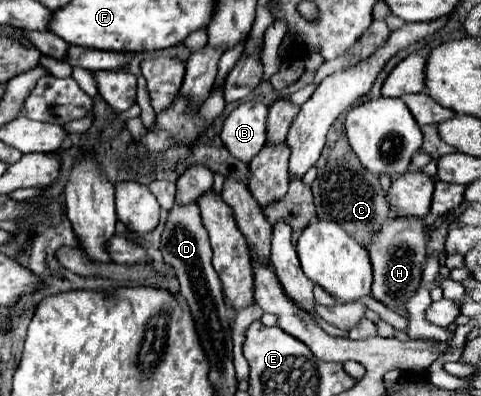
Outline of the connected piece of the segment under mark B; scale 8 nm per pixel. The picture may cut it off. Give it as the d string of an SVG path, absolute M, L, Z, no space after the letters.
M257 101L241 103L229 113L223 123L221 141L227 151L243 163L249 163L265 145L267 111L267 105Z

